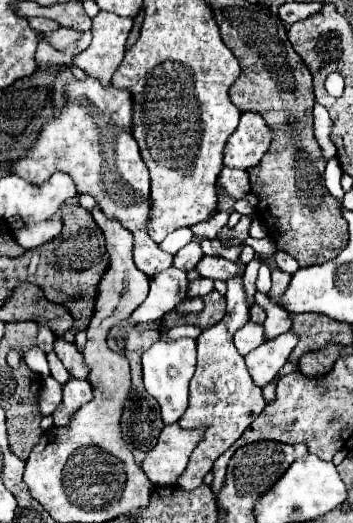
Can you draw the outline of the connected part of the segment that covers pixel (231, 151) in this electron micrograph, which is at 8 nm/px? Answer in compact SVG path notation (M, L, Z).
M243 112L239 128L231 134L225 146L225 166L249 170L257 166L273 140L271 128L255 112Z

